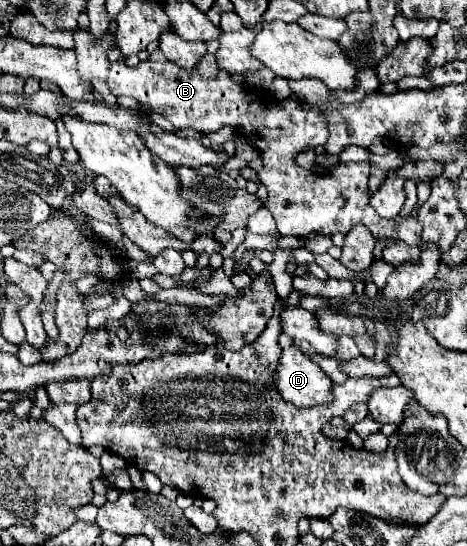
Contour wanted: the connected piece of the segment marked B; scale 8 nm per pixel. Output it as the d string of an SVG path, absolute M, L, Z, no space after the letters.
M156 50L136 68L128 68L122 62L112 62L106 82L114 96L136 98L168 118L178 130L192 128L210 134L222 126L232 126L234 130L240 130L246 140L250 132L250 142L258 148L264 162L262 170L258 172L260 182L268 190L268 200L264 206L272 212L282 236L308 238L314 234L348 234L354 224L362 222L380 242L396 240L420 244L422 224L414 214L384 220L370 206L368 162L338 164L334 170L324 174L304 170L296 164L296 154L323 146L329 137L324 116L318 110L308 110L308 104L302 100L294 96L276 100L268 92L250 96L250 90L244 90L244 86L236 84L228 72L216 66L216 58L212 54L206 54L192 70L184 70Z

